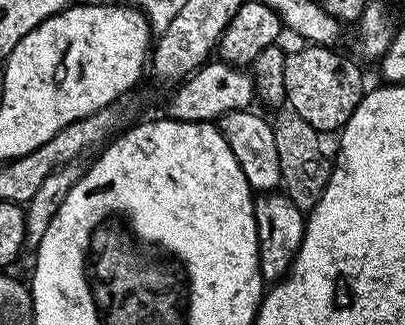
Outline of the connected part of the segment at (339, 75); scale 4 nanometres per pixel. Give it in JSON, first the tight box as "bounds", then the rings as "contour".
{"bounds":[284,45,367,132],"contour":[[[302,45],[302,50],[286,53],[284,83],[288,109],[295,111],[311,128],[319,132],[340,131],[351,120],[355,108],[367,93],[367,85],[361,79],[361,70],[349,58],[336,54],[337,50],[328,46]]]}

